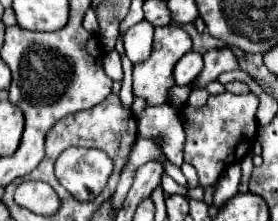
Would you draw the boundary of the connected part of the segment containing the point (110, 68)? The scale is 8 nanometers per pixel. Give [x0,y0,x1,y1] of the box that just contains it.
[104,51,122,81]

